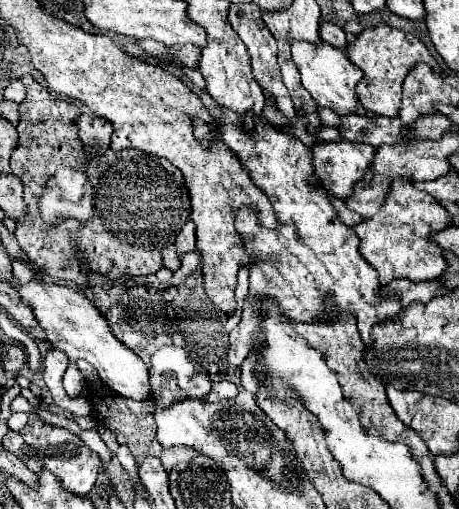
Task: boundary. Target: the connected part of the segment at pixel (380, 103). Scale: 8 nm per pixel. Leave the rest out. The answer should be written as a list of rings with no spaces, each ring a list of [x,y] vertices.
[[[386,24],[378,28],[370,28],[364,34],[360,34],[356,42],[348,46],[346,56],[350,58],[352,64],[356,64],[364,72],[364,78],[358,82],[360,104],[370,112],[378,116],[388,116],[388,118],[398,116],[400,98],[402,98],[402,82],[416,64],[420,62],[430,64],[434,74],[442,74],[438,62],[432,58],[428,48],[416,36],[404,34],[402,30],[396,30]]]

